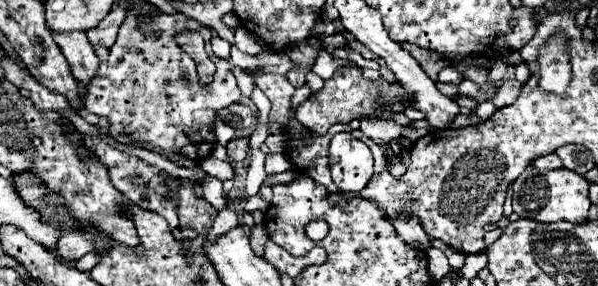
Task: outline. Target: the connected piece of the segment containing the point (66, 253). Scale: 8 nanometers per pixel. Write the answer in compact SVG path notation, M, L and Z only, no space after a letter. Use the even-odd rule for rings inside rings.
M67 231L59 237L57 243L57 251L59 257L65 261L77 261L83 255L91 253L93 247L93 235L91 233L83 233L83 231Z

